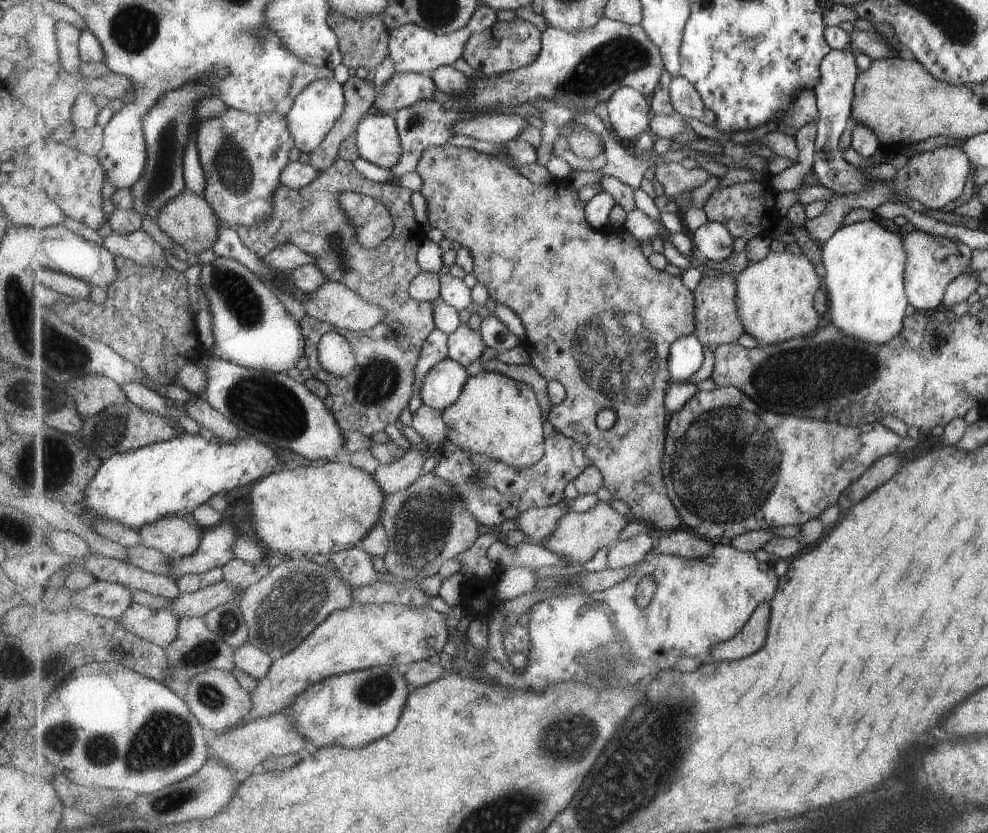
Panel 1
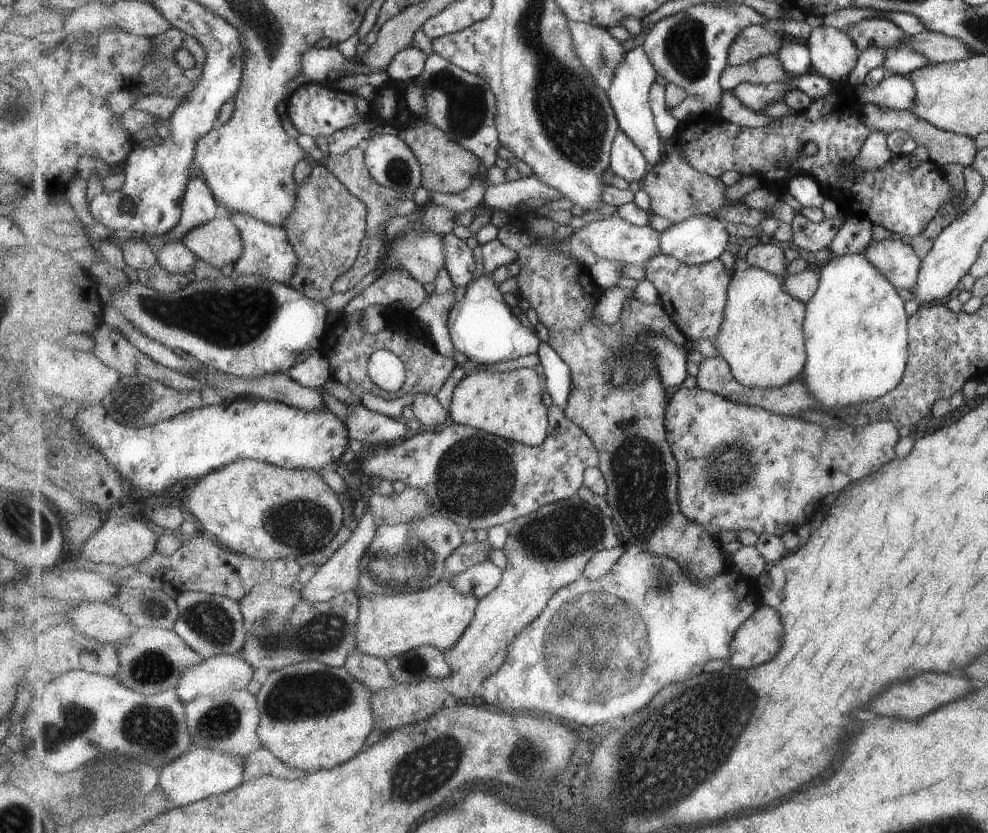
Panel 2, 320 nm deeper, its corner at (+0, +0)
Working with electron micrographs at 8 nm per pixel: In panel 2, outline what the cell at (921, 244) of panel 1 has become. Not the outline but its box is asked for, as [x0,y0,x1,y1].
[862,239,921,291]

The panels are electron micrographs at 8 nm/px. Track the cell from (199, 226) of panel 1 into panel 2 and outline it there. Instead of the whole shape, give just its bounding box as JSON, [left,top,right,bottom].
[182,215,243,269]

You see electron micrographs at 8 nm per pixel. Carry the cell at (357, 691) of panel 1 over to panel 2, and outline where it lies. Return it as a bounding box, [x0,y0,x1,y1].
[256,661,375,772]

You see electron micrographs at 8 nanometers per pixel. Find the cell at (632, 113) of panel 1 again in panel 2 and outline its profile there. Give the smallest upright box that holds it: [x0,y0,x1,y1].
[611,129,649,182]

